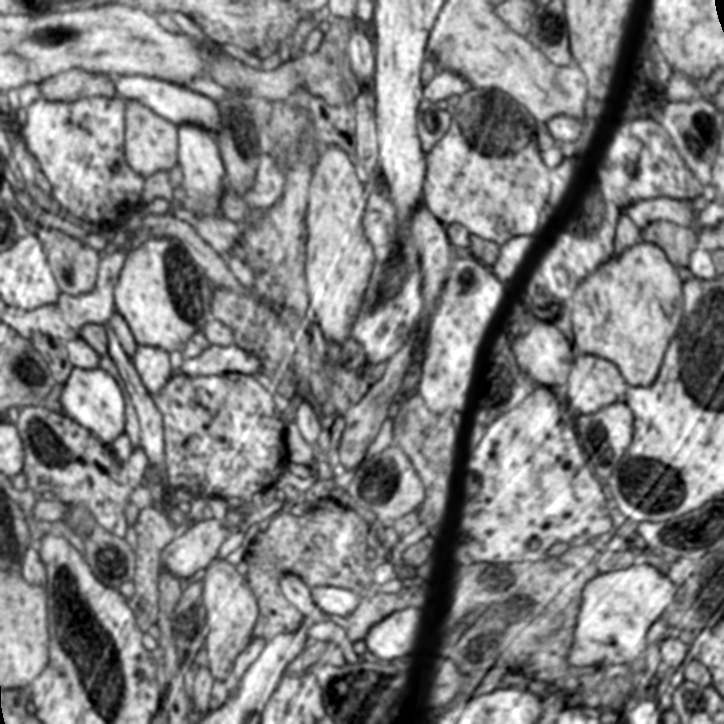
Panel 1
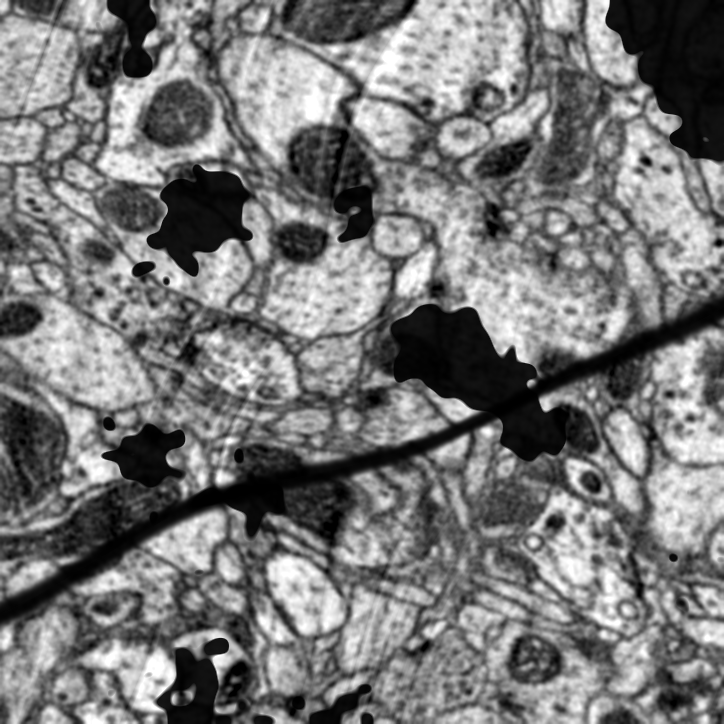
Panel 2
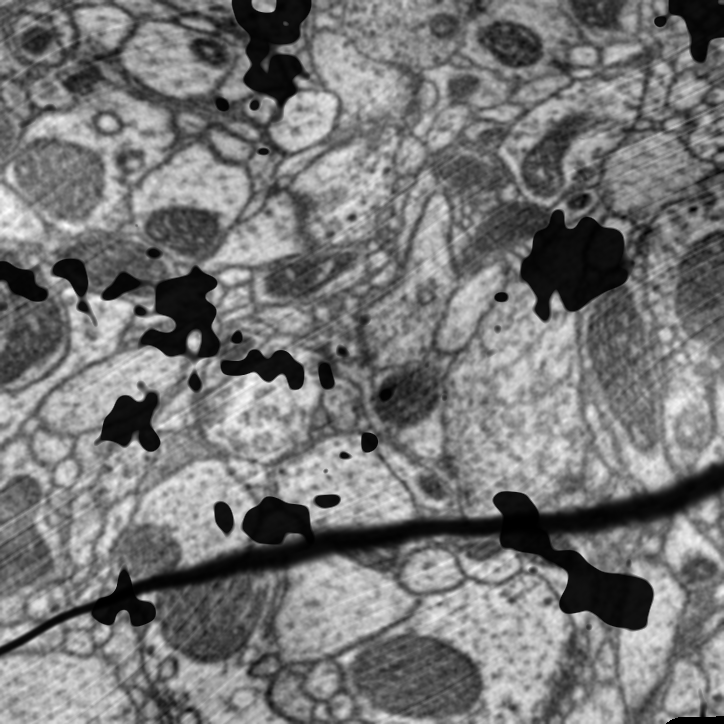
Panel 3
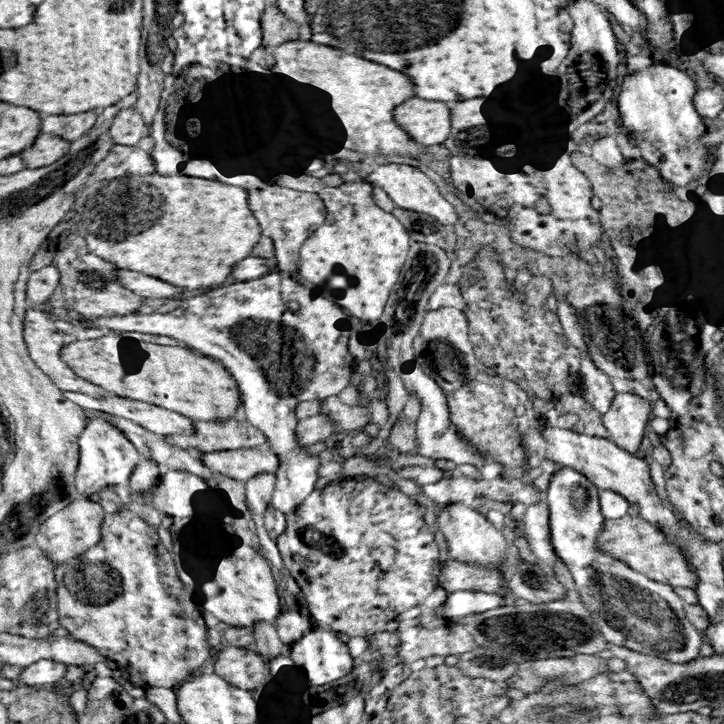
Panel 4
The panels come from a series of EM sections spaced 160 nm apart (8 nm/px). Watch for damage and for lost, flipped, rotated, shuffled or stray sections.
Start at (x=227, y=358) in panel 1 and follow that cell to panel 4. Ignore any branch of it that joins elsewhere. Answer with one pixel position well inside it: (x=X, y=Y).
(x=285, y=348)

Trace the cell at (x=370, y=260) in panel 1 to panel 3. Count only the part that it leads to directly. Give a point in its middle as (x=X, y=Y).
(x=107, y=391)

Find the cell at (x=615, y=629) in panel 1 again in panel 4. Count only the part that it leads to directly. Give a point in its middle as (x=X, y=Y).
(x=656, y=104)

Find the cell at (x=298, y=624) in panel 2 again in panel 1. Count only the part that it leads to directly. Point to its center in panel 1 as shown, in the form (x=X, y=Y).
(x=93, y=400)

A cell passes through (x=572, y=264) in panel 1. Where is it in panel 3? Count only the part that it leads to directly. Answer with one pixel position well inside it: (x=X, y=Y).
(x=216, y=608)

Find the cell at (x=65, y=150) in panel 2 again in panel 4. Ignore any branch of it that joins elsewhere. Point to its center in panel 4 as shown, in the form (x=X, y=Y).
(x=46, y=150)

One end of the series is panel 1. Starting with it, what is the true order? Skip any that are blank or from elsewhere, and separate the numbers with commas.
1, 4, 3, 2

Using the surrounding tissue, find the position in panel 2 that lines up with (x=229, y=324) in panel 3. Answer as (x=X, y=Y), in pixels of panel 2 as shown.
(x=218, y=430)

